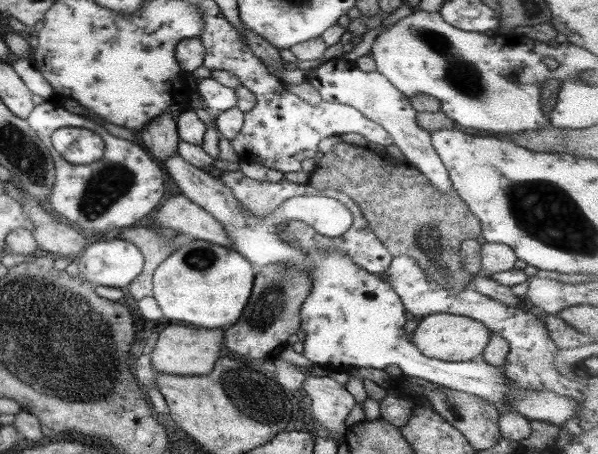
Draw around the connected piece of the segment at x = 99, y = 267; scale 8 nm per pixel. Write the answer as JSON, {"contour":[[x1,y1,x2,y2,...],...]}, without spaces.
{"contour":[[122,239,89,244,77,264,81,278,112,288,130,284,140,274,142,267,141,252,131,242]]}

